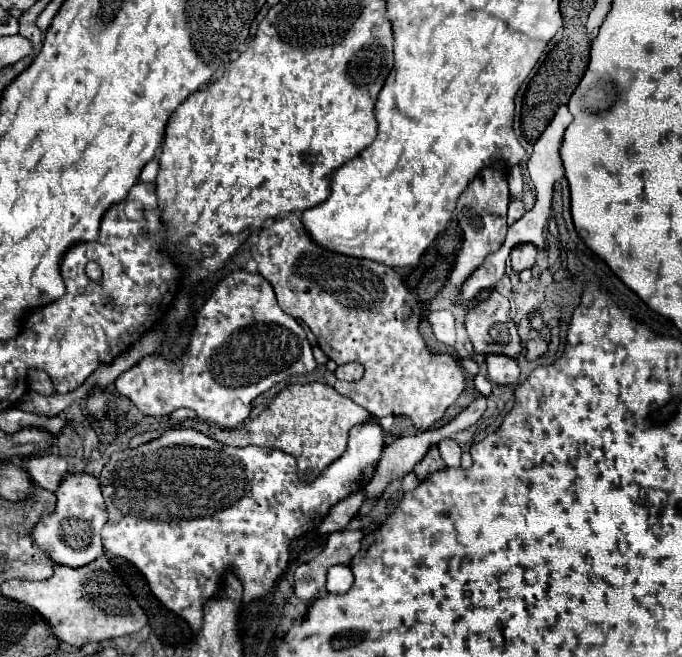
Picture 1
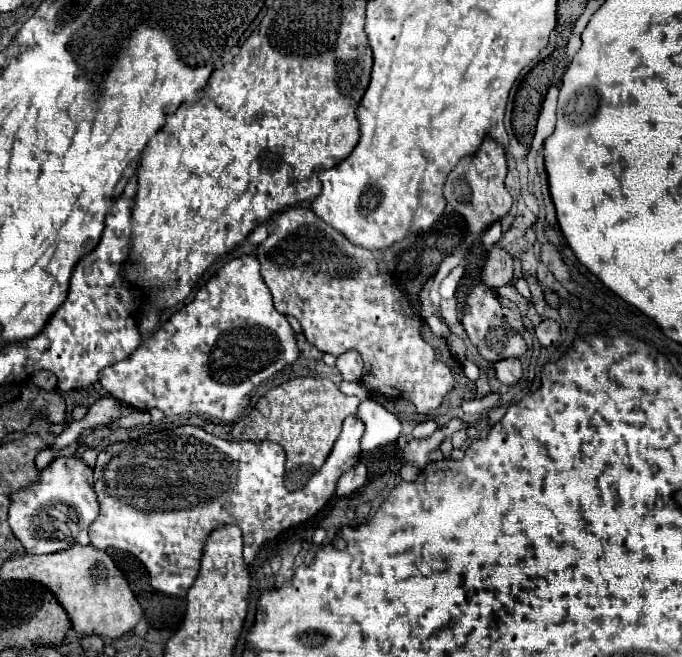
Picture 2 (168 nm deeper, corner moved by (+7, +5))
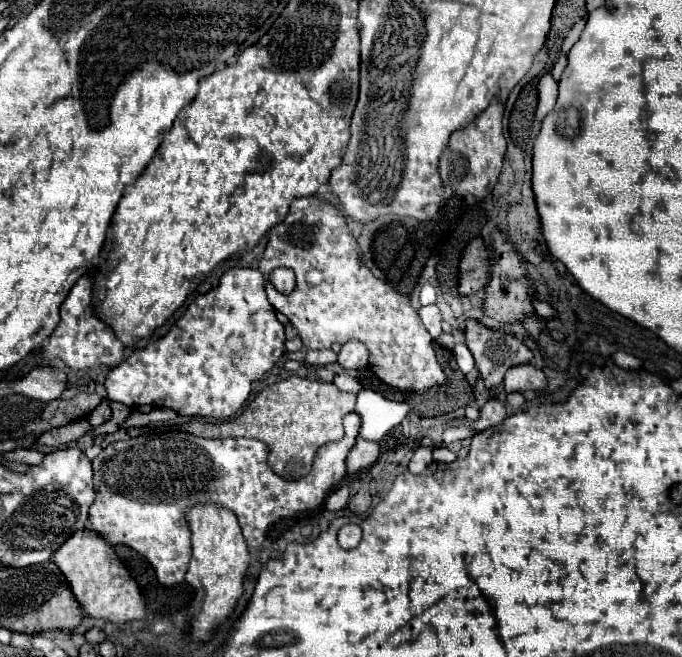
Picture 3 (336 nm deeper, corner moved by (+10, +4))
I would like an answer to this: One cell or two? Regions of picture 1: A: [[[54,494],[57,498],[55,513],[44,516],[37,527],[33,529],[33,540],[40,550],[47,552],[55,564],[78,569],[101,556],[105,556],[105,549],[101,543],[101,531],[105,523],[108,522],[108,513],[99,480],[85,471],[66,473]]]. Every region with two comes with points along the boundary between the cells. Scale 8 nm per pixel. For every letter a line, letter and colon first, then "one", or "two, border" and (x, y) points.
A: one

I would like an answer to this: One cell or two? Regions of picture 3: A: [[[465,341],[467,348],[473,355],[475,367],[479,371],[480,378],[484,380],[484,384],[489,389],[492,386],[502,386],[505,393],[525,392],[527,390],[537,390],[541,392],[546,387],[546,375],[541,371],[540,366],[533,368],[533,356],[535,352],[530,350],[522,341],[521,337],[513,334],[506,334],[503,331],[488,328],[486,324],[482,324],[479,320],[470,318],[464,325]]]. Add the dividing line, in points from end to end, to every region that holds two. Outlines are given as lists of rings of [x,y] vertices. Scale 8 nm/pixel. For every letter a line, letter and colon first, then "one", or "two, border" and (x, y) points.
A: two, border (532, 362), (513, 365), (504, 374), (502, 386)

